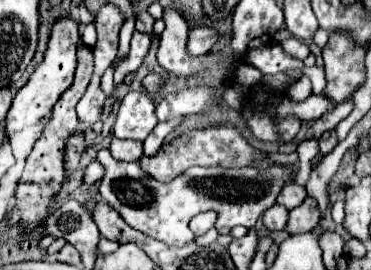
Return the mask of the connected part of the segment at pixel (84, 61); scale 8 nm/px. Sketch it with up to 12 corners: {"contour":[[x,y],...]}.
{"contour":[[79,45],[73,85],[27,157],[17,187],[19,227],[33,229],[59,193],[65,139],[77,129],[91,49]]}

